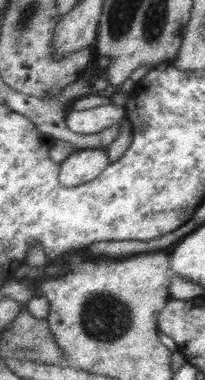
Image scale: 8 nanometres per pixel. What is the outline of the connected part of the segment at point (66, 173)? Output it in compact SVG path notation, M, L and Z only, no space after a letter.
M106 148L79 149L59 165L59 183L70 188L94 180L109 165L109 158Z

